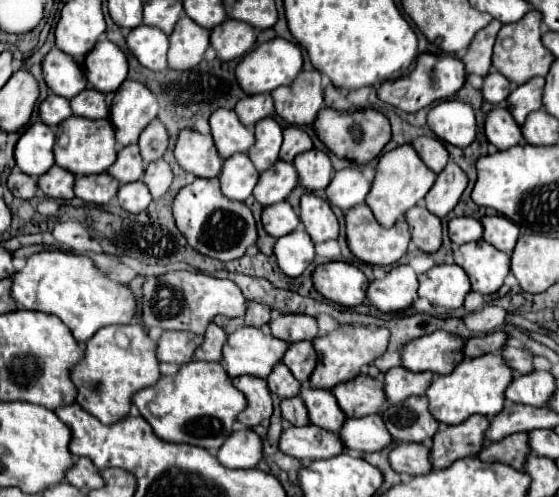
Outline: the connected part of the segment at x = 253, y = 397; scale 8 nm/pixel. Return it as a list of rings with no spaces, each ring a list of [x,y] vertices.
[[[239,376],[233,380],[233,386],[237,390],[241,390],[247,398],[247,408],[237,416],[237,422],[241,422],[249,428],[255,428],[257,424],[267,422],[273,412],[273,402],[271,402],[267,382],[261,378]]]

